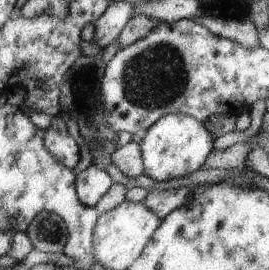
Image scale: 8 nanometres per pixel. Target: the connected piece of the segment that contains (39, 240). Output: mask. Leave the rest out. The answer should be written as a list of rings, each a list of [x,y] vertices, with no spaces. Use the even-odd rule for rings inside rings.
[[[43,211],[33,219],[26,231],[33,249],[45,253],[62,253],[68,243],[68,228],[63,218]]]

